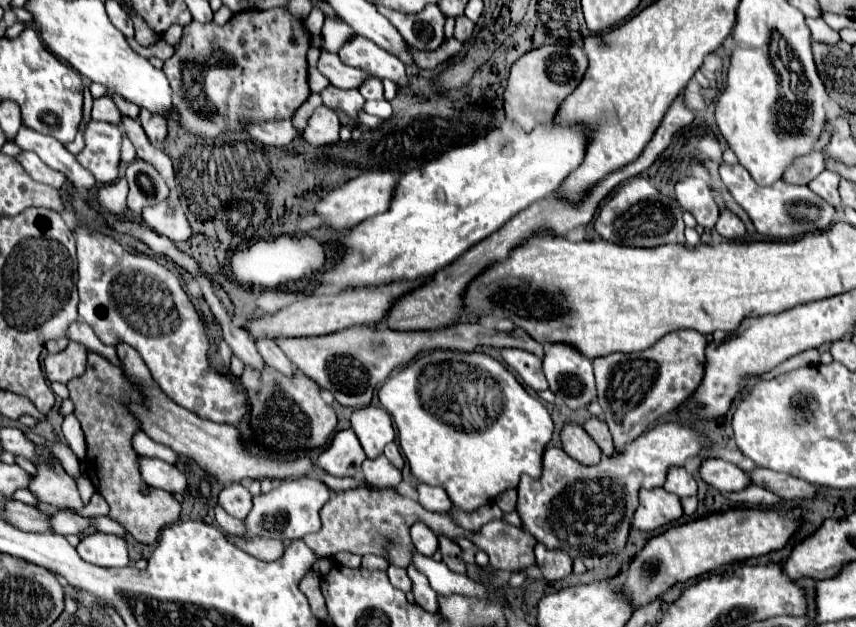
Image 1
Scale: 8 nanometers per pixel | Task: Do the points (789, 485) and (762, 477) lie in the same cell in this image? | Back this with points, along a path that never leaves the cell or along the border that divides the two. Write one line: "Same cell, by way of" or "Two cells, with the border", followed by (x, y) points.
Same cell, by way of (776, 481)

